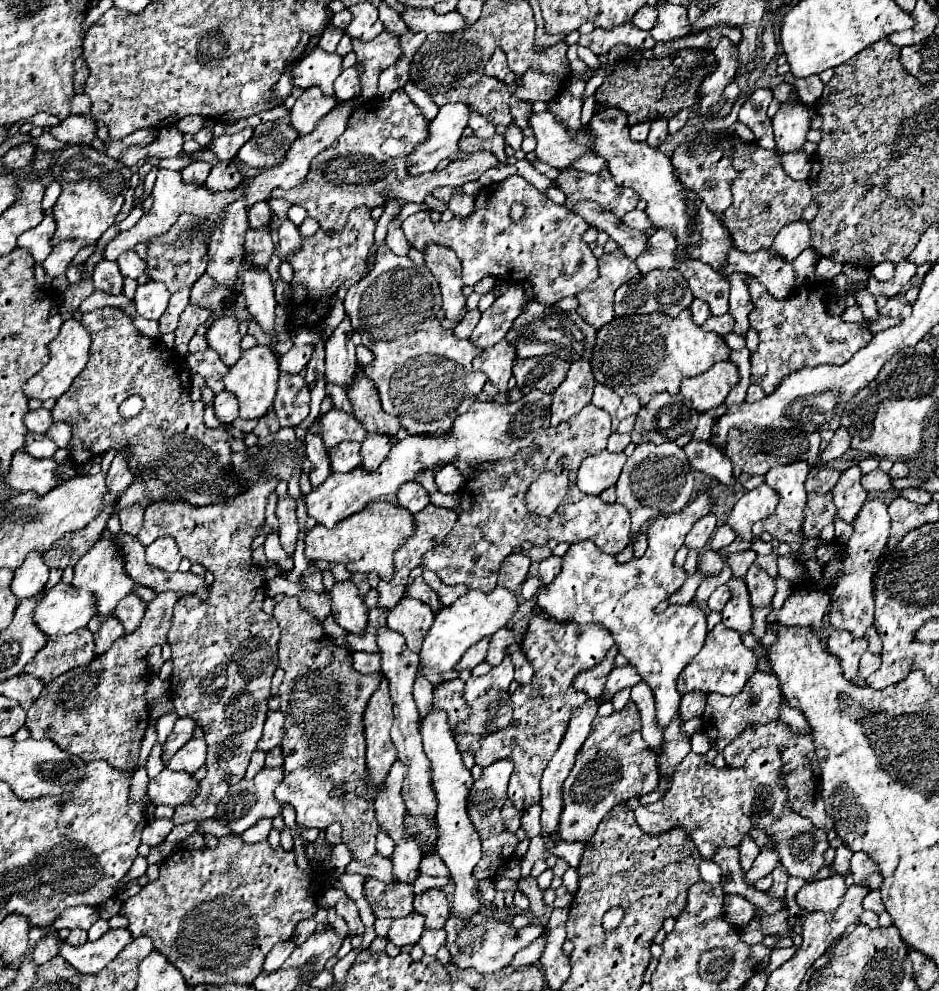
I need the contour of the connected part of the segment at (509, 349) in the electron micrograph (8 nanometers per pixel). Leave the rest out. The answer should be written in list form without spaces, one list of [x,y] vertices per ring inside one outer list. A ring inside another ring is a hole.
[[[503,339],[493,347],[483,350],[480,355],[482,354],[485,361],[481,363],[481,371],[493,381],[499,391],[507,391],[507,381],[511,377],[511,367],[515,359],[515,345]]]

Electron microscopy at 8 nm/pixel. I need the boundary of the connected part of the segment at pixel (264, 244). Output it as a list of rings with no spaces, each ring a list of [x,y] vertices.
[[[271,225],[261,229],[249,229],[245,233],[245,249],[249,249],[247,259],[263,269],[275,251],[275,243],[271,239]]]

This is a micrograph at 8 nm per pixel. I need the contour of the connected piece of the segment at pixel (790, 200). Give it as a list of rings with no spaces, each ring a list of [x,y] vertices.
[[[733,143],[731,165],[739,171],[739,177],[731,183],[733,203],[725,211],[725,227],[733,237],[733,245],[745,253],[755,253],[759,249],[767,249],[773,243],[777,231],[785,225],[801,219],[803,209],[811,203],[811,189],[807,181],[791,179],[773,151],[765,151],[757,147],[757,143]]]

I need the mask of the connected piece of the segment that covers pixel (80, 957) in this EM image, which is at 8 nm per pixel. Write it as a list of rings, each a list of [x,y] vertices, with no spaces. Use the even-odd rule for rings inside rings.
[[[109,929],[99,941],[87,941],[81,947],[63,945],[61,957],[67,959],[81,973],[99,973],[107,963],[111,963],[129,943],[133,941],[129,929]]]

